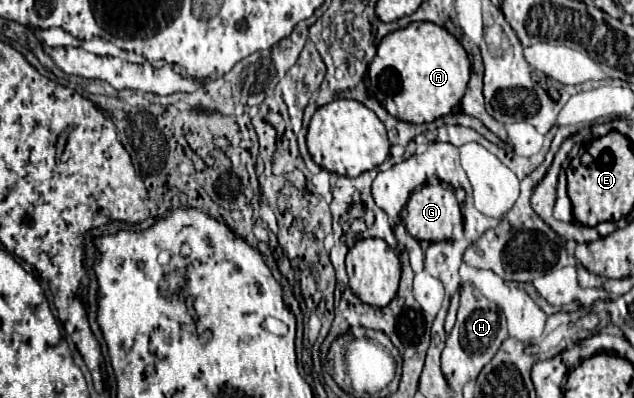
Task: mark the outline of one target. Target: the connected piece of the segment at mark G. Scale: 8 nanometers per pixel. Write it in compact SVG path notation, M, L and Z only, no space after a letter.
M424 185L418 191L412 191L408 205L406 205L406 219L404 225L412 237L418 241L448 241L452 237L452 229L462 223L462 213L460 205L454 197L454 189L448 185Z

